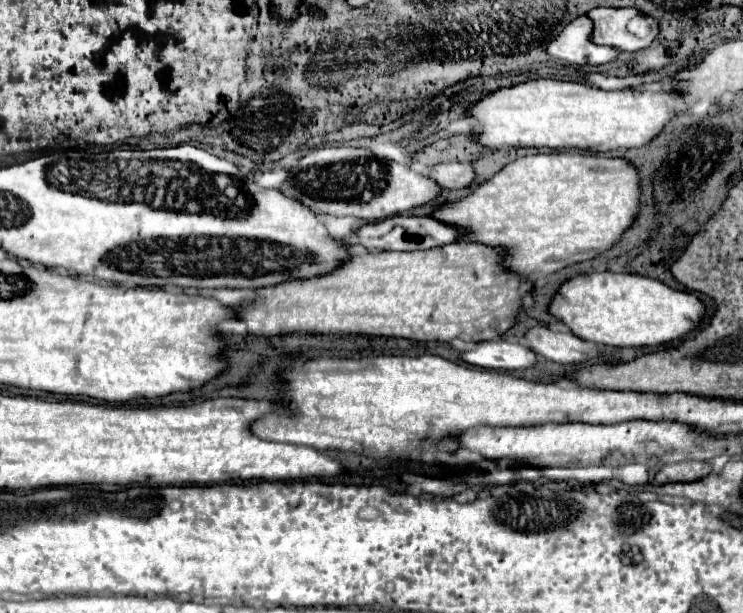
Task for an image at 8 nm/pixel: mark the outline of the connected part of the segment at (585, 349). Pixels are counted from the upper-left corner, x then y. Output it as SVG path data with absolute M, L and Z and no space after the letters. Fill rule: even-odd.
M561 322L529 328L525 332L525 344L535 354L559 364L581 364L599 354L597 344L583 342Z

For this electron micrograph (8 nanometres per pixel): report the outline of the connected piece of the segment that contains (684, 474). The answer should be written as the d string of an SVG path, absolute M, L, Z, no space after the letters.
M679 462L679 464L667 464L663 466L655 480L659 484L667 482L693 482L699 478L705 478L711 474L711 464L709 462Z

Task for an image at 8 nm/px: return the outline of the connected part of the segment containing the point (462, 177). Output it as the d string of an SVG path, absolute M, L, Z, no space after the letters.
M435 164L429 166L427 176L441 188L461 190L473 182L473 168L471 164Z

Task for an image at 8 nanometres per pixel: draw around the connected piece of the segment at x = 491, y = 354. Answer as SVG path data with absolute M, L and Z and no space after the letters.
M507 340L497 342L479 342L473 350L467 350L461 354L461 360L479 366L479 368L491 368L491 370L521 370L529 368L537 362L537 356L527 350L527 346L511 344Z

